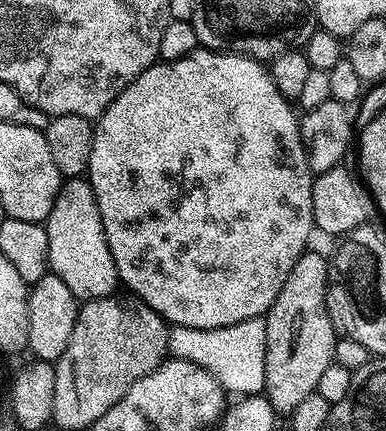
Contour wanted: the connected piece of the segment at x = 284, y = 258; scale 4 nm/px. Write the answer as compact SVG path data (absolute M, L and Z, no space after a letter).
M199 50L191 54L191 56L185 56L179 60L155 62L151 68L144 70L144 74L137 76L103 110L102 115L97 117L94 124L92 158L90 159L90 167L88 169L88 179L92 190L96 194L96 206L100 206L100 218L104 222L104 234L108 238L108 250L112 250L112 258L116 262L119 281L123 285L127 284L130 287L127 289L137 296L139 300L144 301L152 310L156 310L156 314L160 314L167 325L192 326L193 328L223 328L224 326L232 326L236 322L251 320L257 316L265 317L270 307L276 302L276 298L280 294L288 274L292 274L292 266L296 266L296 262L302 257L303 252L307 251L309 244L306 243L310 240L310 232L313 233L315 231L314 215L312 214L312 186L314 185L315 173L310 171L310 163L306 157L306 151L302 145L300 130L298 129L300 116L299 113L294 113L294 108L295 105L291 101L286 100L284 94L280 94L280 90L276 90L276 82L272 82L269 67L263 61L253 60L251 56L239 56L237 52Z

